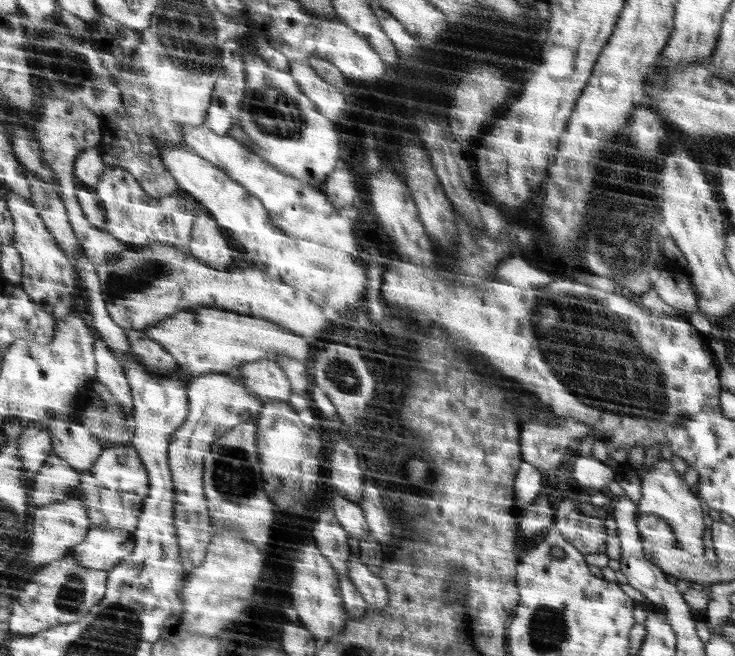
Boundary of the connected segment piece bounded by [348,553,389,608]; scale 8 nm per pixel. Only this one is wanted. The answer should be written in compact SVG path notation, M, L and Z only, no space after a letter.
M349 556L348 576L367 606L384 608L388 605L388 590L383 579L375 574L359 559Z

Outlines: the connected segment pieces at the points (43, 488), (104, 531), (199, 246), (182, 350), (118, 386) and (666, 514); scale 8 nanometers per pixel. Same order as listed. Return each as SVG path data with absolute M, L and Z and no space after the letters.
M52 454L44 470L40 470L40 474L36 476L32 498L38 506L48 506L70 498L74 488L80 486L80 483L80 472L58 454Z
M91 525L87 536L72 551L83 567L109 571L135 550L135 536L129 530Z
M196 205L194 232L191 233L190 254L200 262L216 270L224 270L232 264L234 250L220 232L220 226L206 208Z
M218 308L188 309L184 314L174 314L159 322L160 326L143 329L146 337L161 344L184 371L184 376L195 378L208 373L225 374L243 362L274 361L279 354L306 362L310 358L310 344L303 335L298 336L276 323L248 314L238 314Z
M101 339L96 342L94 340L93 351L97 364L96 380L106 386L120 403L123 403L124 414L127 414L127 419L132 421L133 400L131 388L126 380L123 367L107 344Z
M660 458L655 465L648 467L648 471L641 481L641 493L642 497L635 512L636 520L641 514L657 514L671 526L678 547L694 556L705 554L704 514L702 514L700 502L690 492L690 488L682 482L682 476L678 476L670 461Z

